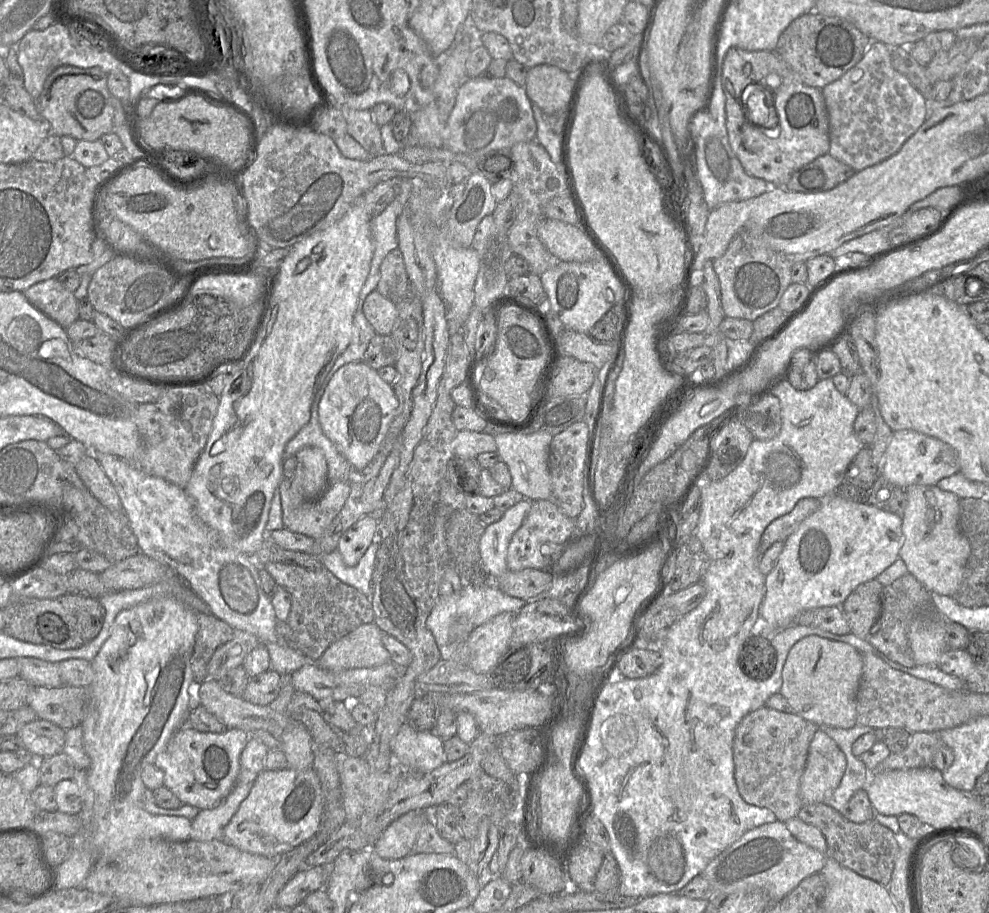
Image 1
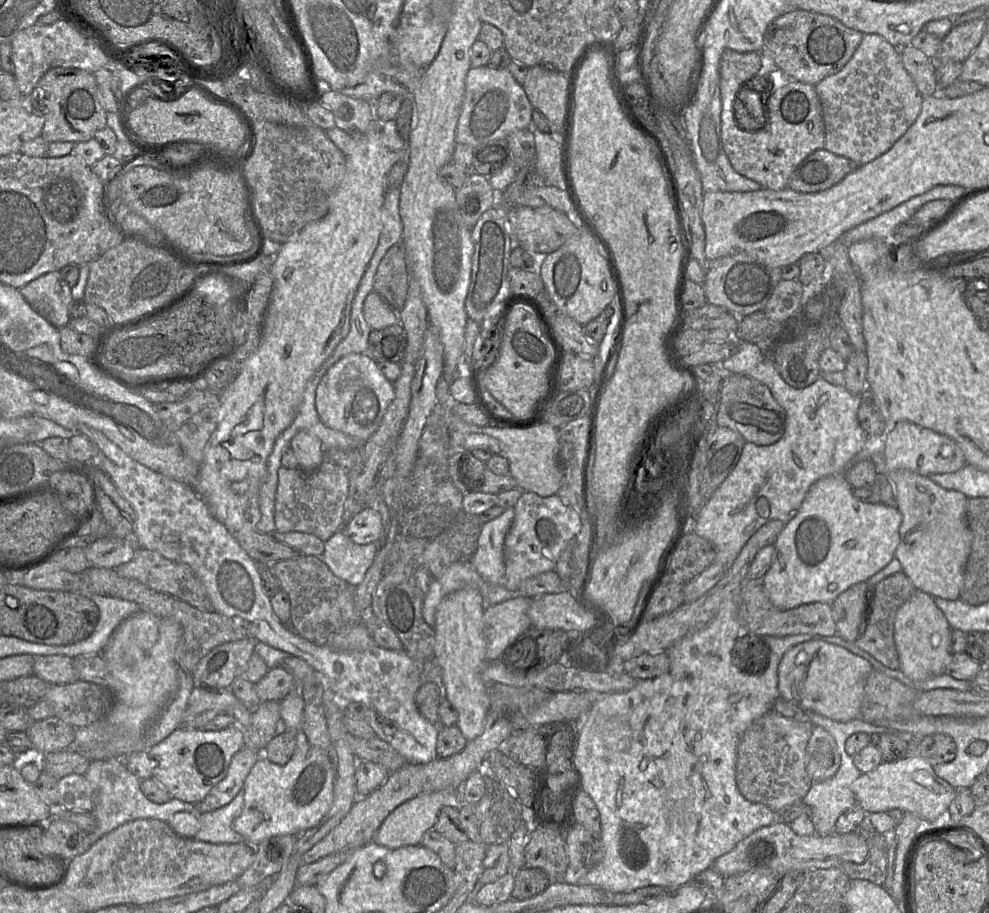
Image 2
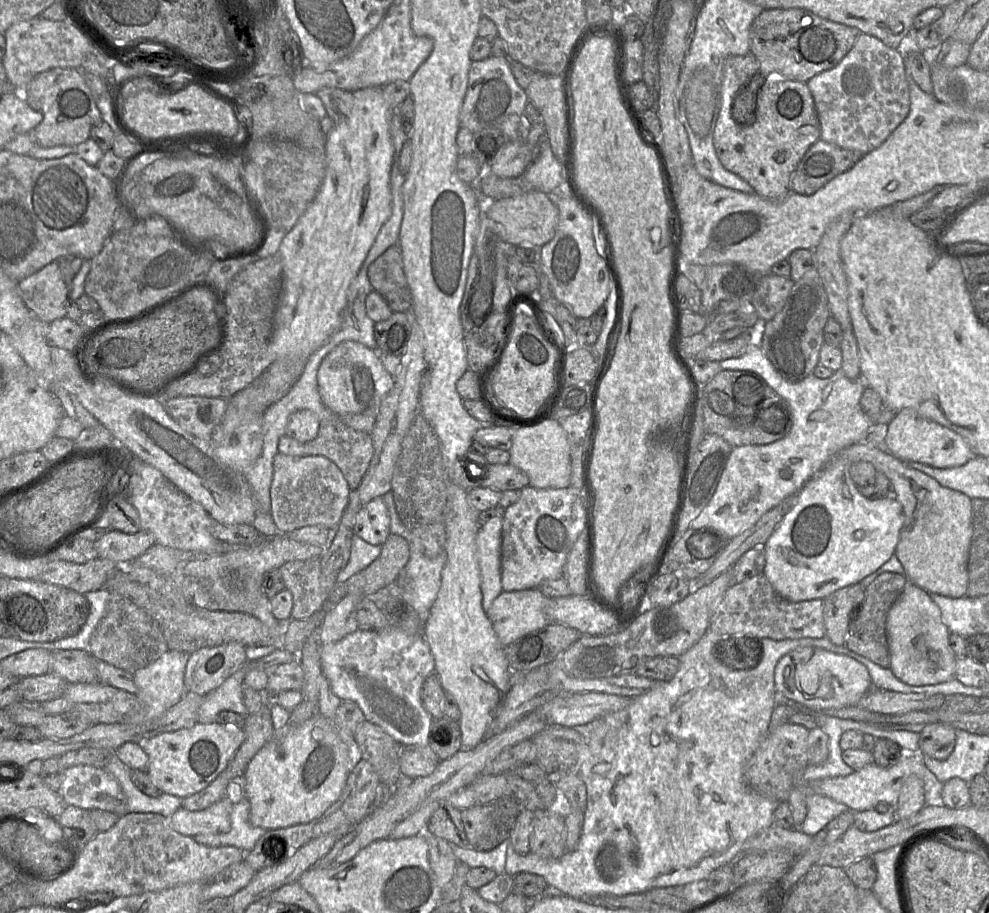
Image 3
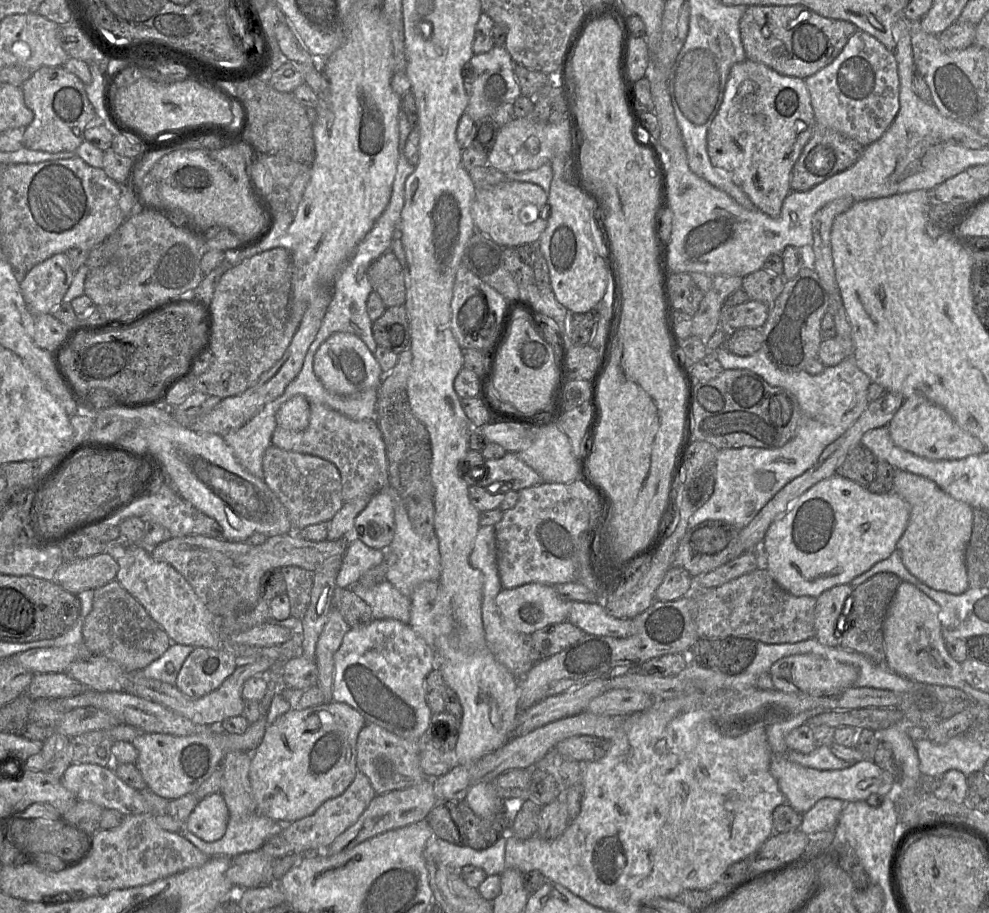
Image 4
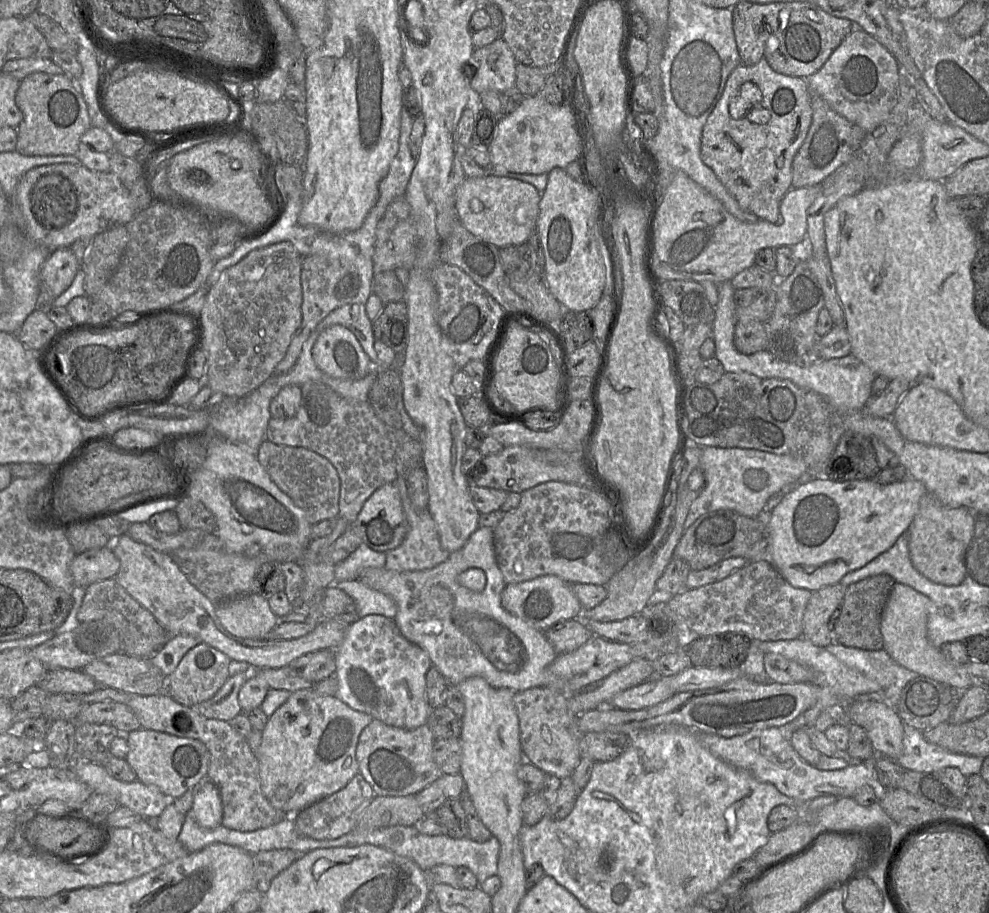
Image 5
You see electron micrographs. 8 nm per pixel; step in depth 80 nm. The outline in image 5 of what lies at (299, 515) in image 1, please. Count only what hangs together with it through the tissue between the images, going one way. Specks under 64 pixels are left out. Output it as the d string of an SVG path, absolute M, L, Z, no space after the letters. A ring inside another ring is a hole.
M267 440L258 448L256 457L271 480L304 511L311 525L338 517L340 479L326 458L306 448L280 446Z

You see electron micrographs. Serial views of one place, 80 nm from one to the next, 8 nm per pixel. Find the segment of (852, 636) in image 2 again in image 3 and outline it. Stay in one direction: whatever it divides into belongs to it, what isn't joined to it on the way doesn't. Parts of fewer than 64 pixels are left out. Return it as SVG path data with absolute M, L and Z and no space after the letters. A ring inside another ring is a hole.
M859 583L841 588L823 599L823 620L828 638L834 645L846 643L851 615L858 611L865 596Z

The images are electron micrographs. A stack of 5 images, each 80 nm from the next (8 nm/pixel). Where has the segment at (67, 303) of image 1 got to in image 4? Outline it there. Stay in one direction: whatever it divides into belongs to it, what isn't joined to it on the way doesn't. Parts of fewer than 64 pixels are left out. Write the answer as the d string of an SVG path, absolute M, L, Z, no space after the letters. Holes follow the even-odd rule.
M66 253L55 254L33 267L19 282L29 311L34 316L52 314L62 304L74 273Z

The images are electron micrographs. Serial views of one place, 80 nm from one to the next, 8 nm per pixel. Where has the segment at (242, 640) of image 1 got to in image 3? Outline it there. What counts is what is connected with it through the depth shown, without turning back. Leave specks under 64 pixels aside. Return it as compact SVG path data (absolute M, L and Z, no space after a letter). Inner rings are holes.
M229 642L201 648L192 653L187 661L184 672L186 692L205 696L246 663L246 646L243 644Z

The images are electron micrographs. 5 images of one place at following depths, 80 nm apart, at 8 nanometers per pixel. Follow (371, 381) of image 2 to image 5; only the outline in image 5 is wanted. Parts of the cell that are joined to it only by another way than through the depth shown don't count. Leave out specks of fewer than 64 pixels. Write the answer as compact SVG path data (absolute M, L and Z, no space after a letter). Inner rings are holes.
M342 325L324 329L312 348L312 357L317 367L332 378L356 380L371 371L381 371L381 365L373 365L356 336Z

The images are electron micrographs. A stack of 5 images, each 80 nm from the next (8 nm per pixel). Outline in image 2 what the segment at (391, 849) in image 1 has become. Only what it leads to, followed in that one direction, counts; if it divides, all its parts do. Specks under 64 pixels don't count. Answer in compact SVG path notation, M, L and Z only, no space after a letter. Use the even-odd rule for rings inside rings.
M457 789L419 794L399 805L386 817L375 834L373 842L389 849L420 844L423 834L433 827L437 814L442 807L451 806L459 809L461 805L460 794Z

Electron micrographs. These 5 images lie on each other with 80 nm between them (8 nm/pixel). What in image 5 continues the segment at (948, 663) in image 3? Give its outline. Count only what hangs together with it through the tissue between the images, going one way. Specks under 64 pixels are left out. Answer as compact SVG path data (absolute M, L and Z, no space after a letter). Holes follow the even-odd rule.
M900 583L893 586L885 605L880 629L884 641L884 649L900 666L954 687L967 690L971 685L966 664L952 664L946 660L940 648L933 646L927 637L927 620L930 609L930 599L914 588Z

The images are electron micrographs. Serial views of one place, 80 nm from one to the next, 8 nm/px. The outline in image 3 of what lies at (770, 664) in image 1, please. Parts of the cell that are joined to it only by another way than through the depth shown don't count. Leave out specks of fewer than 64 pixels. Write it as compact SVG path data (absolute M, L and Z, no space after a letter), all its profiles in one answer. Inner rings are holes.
M745 635L722 637L713 647L714 657L732 669L747 670L756 667L762 657L759 638Z

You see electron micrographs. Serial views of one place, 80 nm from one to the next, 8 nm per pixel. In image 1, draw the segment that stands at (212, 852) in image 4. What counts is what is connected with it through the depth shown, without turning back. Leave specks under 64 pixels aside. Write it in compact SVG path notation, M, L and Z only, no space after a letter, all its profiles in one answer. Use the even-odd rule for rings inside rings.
M254 781L237 783L230 794L217 806L200 810L192 821L190 839L196 841L224 840L223 830L248 796Z

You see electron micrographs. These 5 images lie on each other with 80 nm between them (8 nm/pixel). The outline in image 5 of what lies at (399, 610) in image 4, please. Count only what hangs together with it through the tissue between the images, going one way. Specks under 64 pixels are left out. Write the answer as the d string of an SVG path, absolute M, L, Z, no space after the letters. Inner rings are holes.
M359 580L335 581L333 586L353 598L360 617L383 615L394 619L397 614L397 604L390 596L366 586Z

